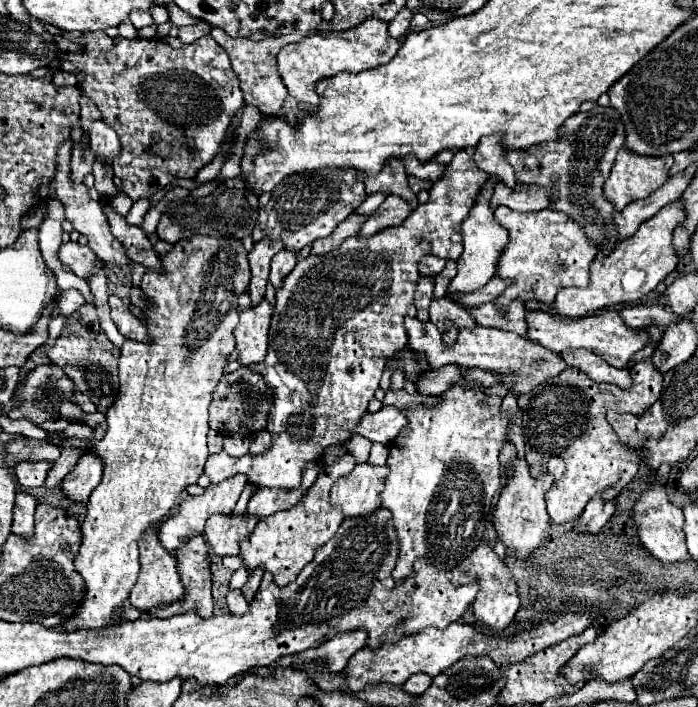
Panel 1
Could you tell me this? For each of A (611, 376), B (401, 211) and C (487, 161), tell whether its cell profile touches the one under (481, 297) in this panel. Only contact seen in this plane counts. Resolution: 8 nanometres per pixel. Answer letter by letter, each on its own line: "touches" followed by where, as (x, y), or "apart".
A: apart
B: apart
C: apart

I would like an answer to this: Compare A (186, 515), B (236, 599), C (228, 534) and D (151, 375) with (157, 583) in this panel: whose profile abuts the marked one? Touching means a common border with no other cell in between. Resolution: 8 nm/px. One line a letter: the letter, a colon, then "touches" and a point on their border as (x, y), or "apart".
A: touches (160, 542)
B: apart
C: apart
D: touches (138, 557)

